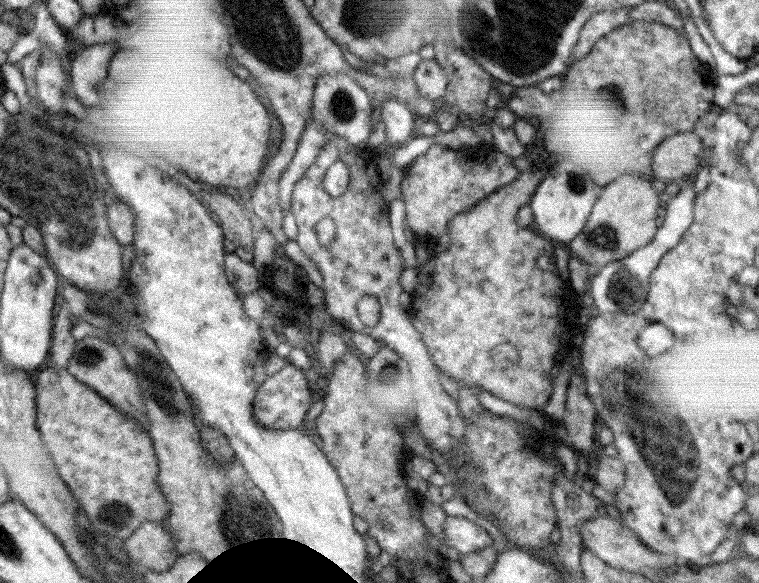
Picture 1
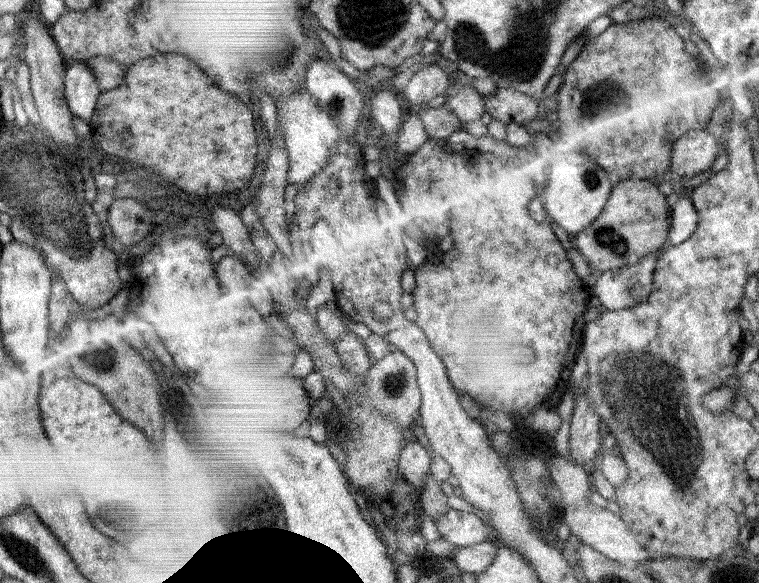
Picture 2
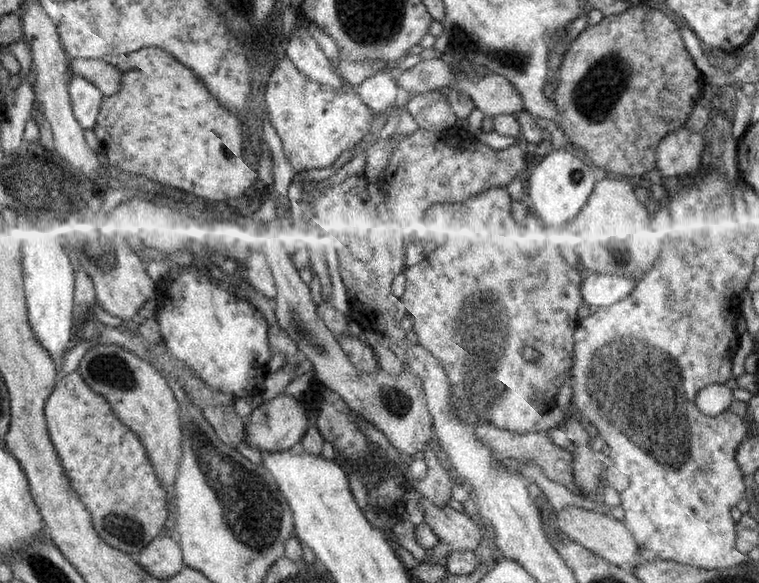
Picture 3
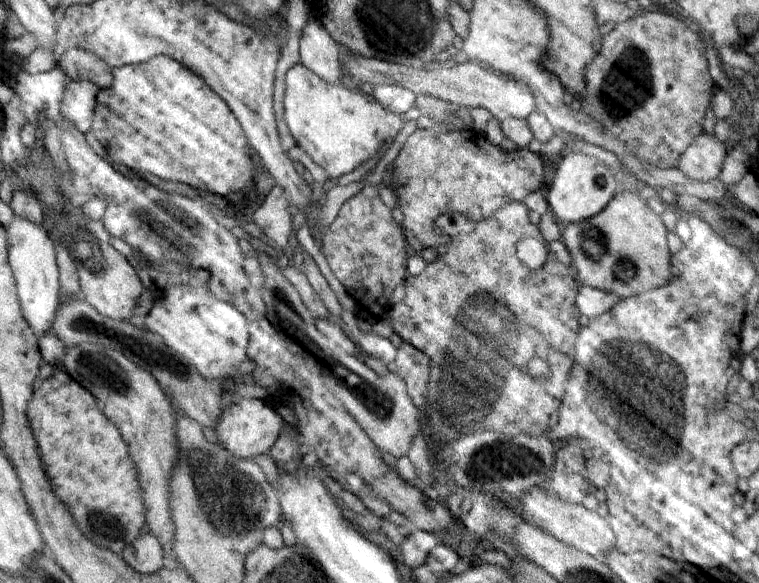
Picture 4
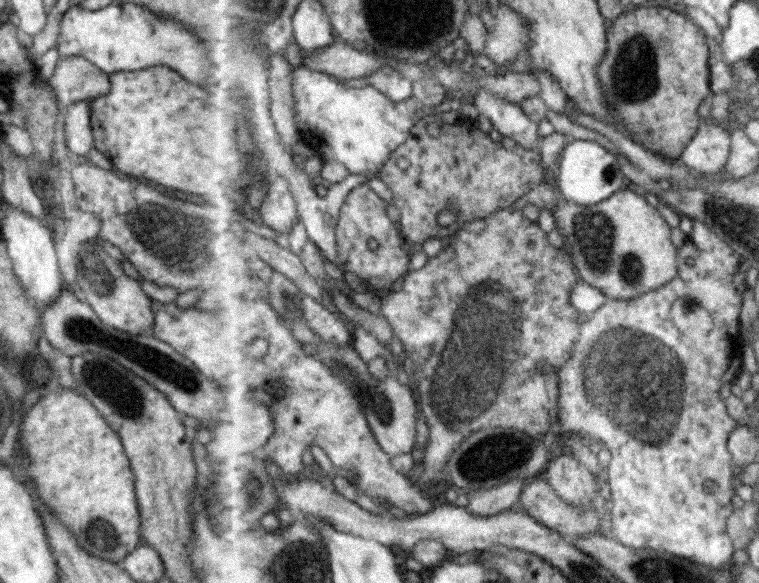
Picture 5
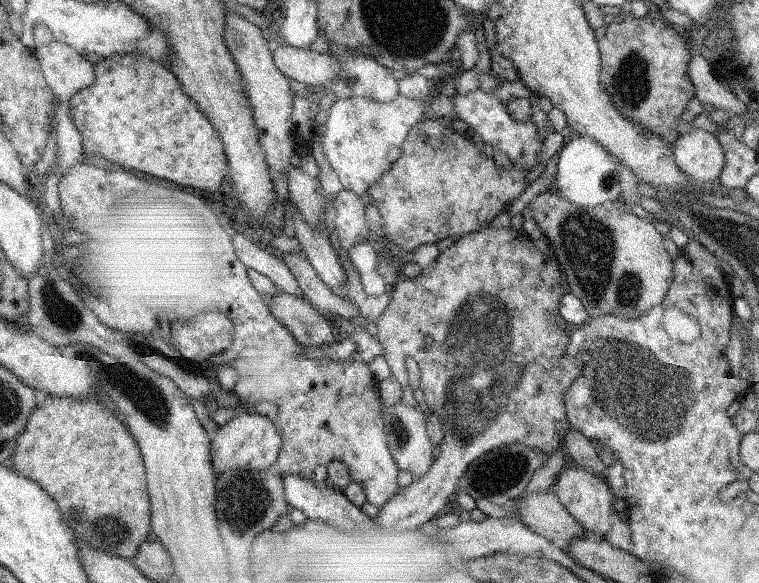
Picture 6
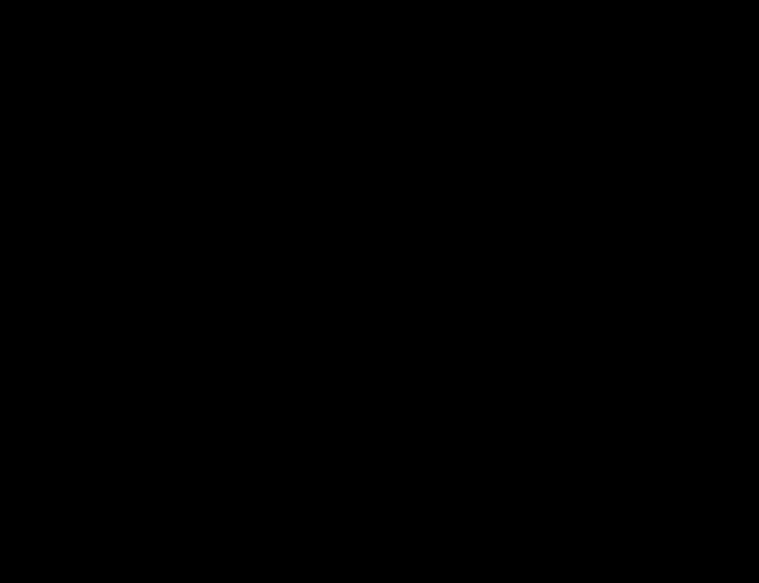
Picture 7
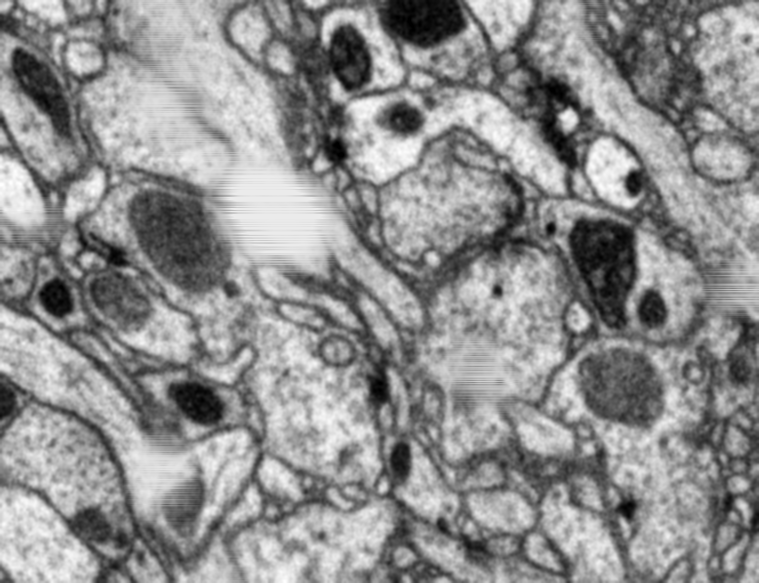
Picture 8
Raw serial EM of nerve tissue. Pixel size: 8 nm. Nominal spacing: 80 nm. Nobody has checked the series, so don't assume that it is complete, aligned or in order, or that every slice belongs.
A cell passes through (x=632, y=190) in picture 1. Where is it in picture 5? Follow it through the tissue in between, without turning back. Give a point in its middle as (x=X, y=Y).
(x=623, y=247)

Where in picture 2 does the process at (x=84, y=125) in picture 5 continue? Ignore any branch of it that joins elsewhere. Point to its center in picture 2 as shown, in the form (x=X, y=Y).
(x=83, y=91)

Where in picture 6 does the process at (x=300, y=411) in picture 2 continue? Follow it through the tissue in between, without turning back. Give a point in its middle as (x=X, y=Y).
(x=251, y=441)

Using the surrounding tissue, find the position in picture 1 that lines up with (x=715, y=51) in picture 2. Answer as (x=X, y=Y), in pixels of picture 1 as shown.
(x=722, y=47)

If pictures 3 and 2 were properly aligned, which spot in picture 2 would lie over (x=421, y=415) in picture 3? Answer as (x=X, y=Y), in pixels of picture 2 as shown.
(x=412, y=406)

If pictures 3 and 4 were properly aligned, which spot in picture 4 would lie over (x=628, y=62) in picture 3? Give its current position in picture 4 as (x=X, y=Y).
(x=644, y=68)

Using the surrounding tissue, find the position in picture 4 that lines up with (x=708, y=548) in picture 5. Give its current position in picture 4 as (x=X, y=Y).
(x=709, y=556)

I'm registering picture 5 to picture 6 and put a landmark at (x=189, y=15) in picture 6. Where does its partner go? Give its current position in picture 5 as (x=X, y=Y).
(x=205, y=24)

